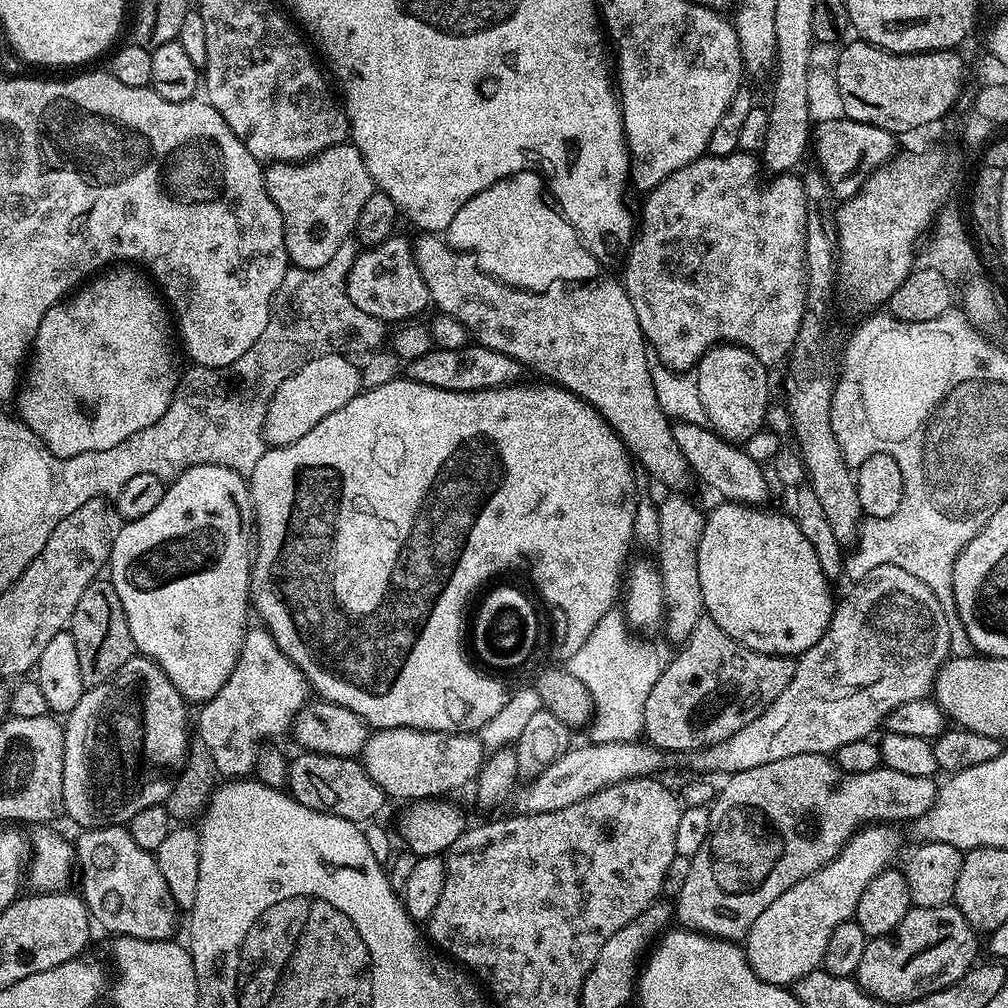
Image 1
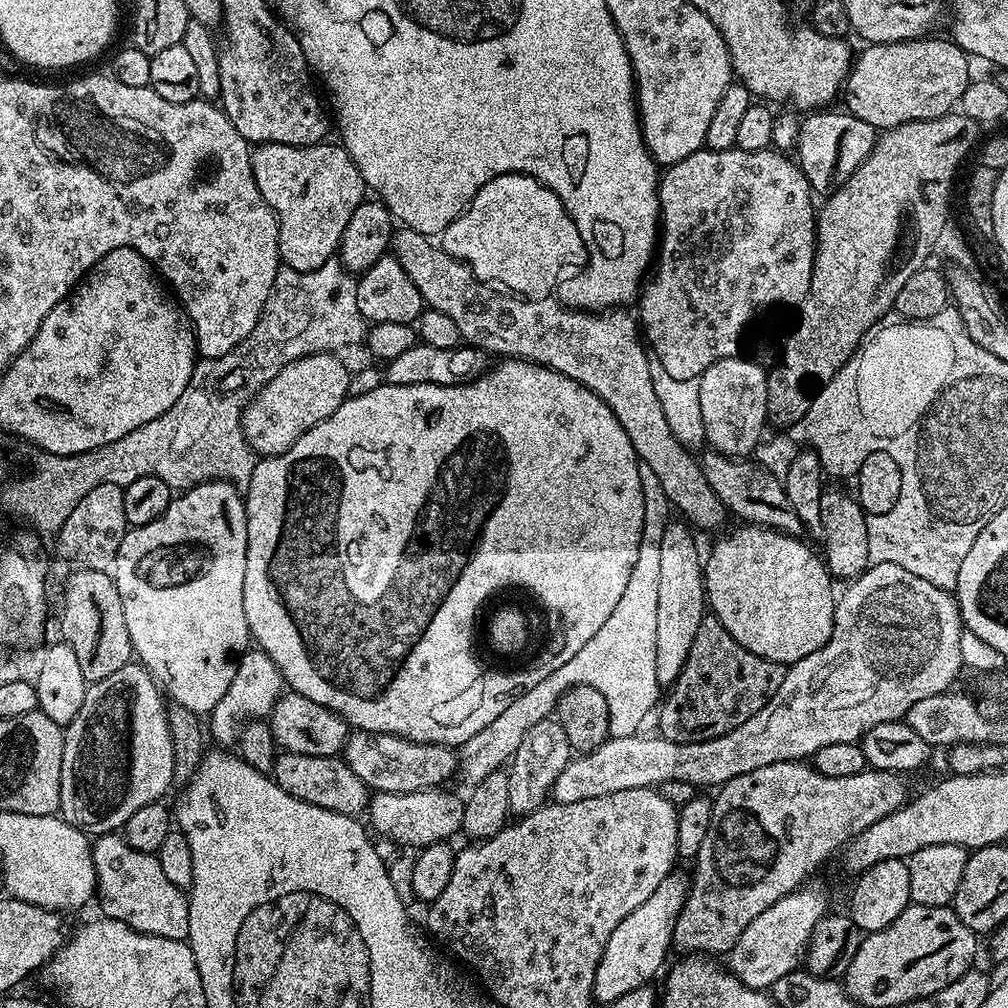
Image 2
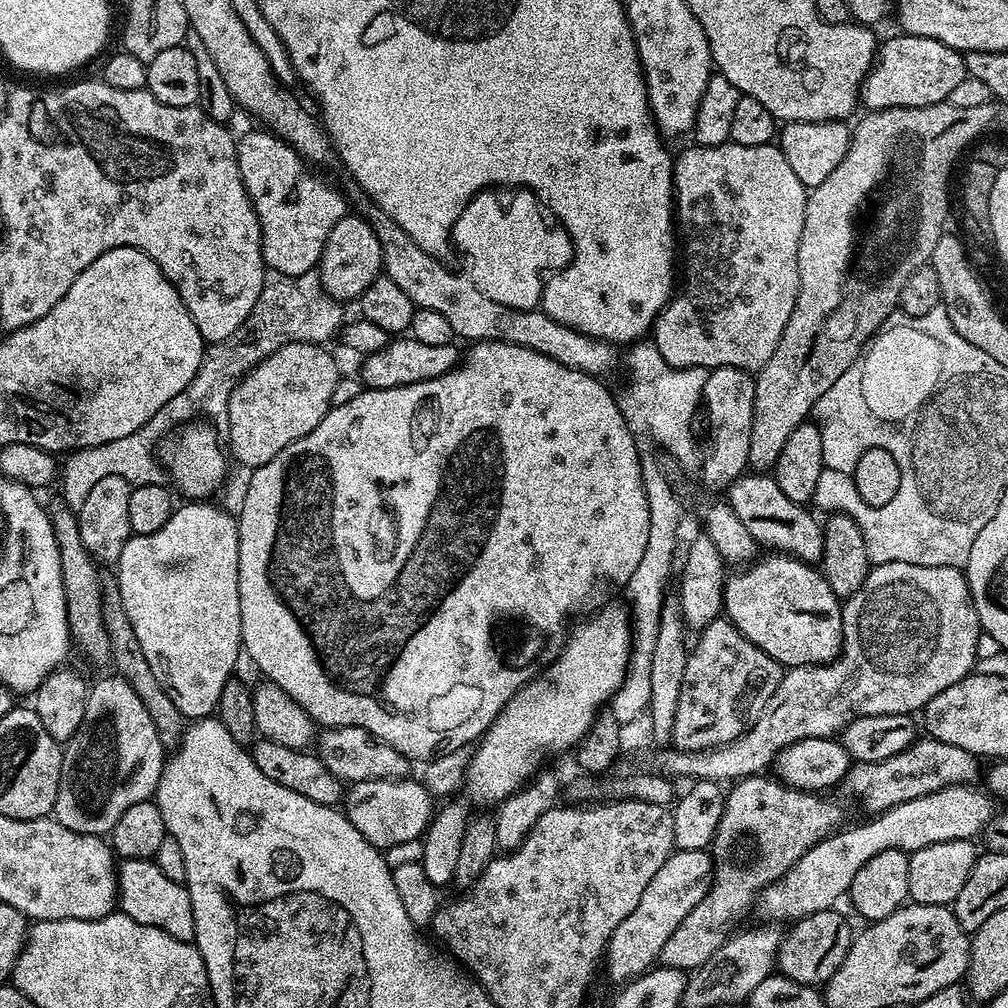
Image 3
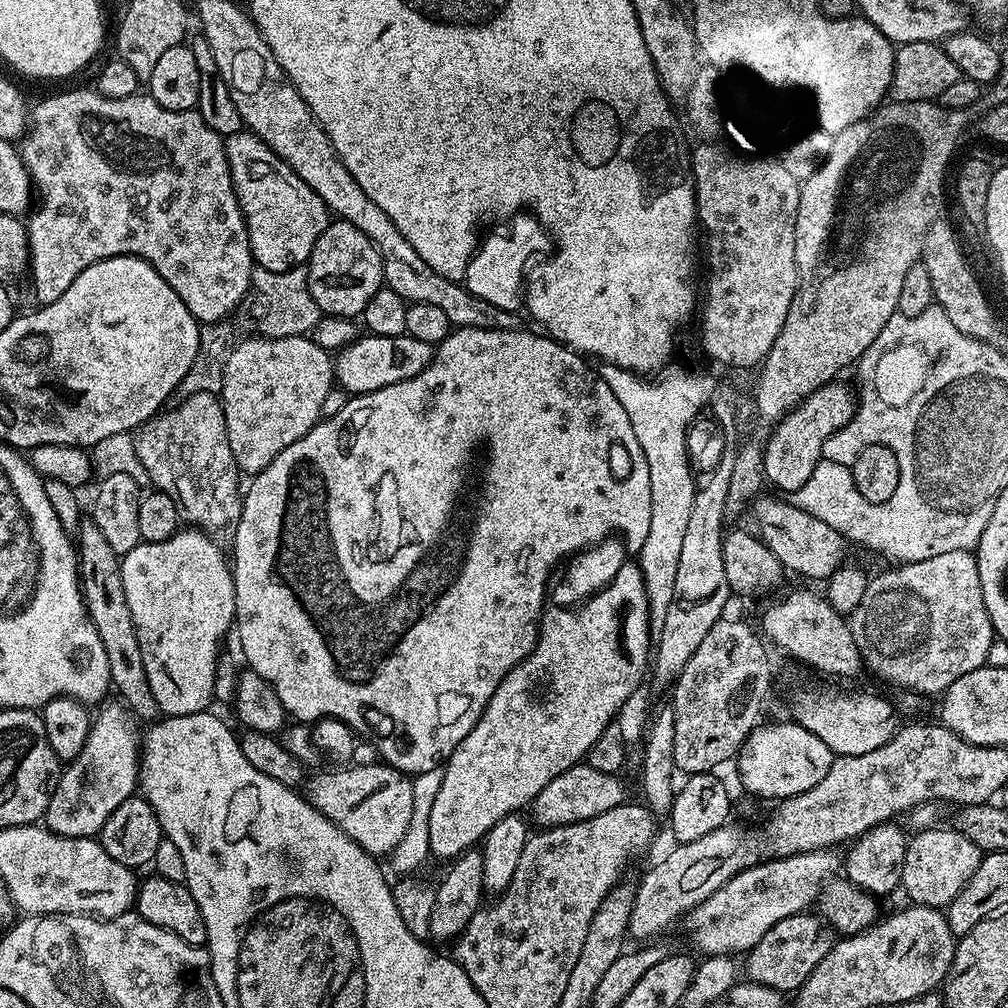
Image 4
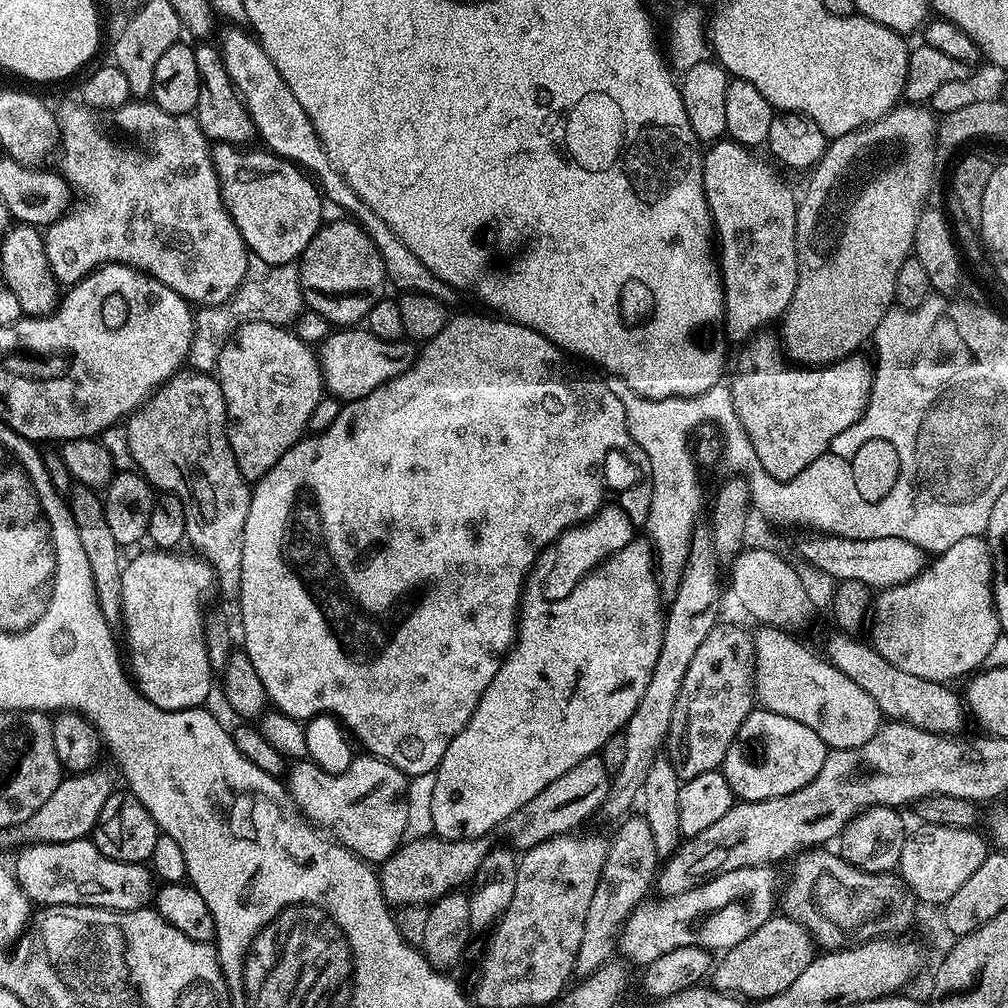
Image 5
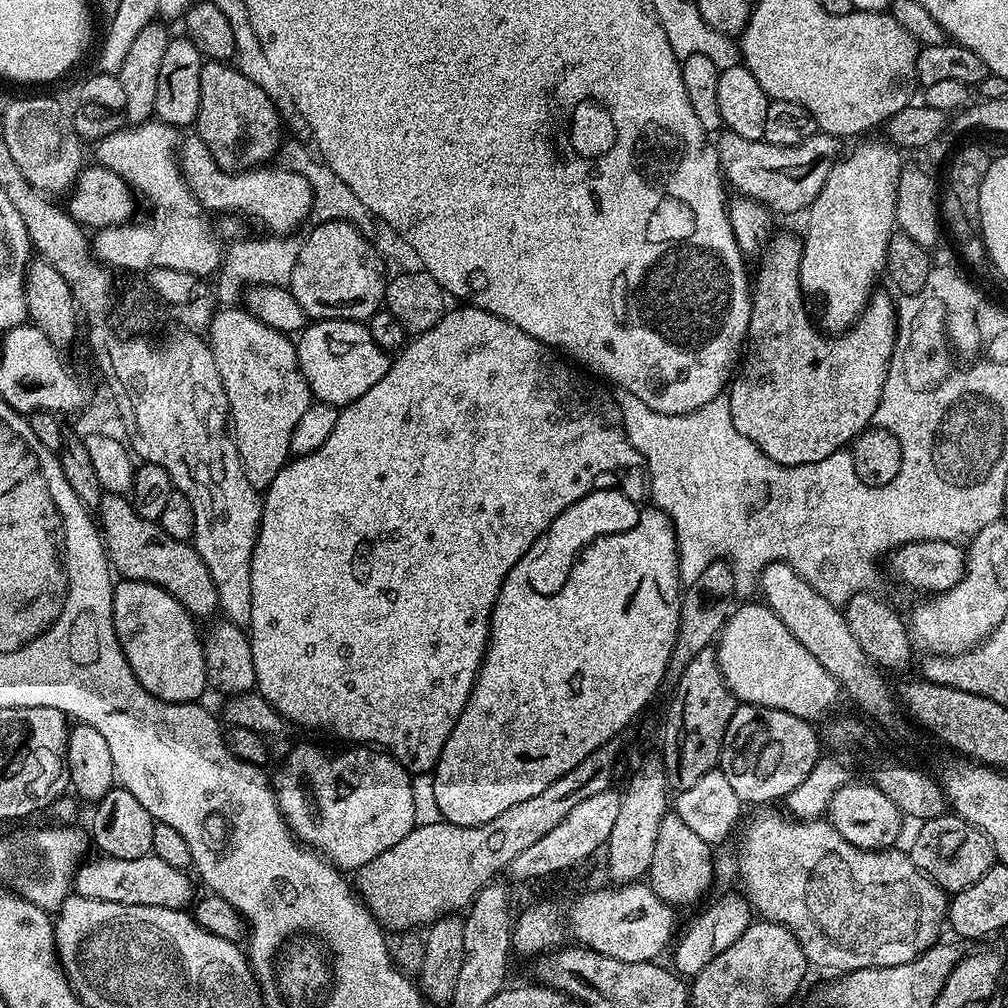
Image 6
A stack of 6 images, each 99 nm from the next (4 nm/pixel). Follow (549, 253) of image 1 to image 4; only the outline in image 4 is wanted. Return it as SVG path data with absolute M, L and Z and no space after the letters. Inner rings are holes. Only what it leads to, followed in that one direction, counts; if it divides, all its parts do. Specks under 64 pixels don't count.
M528 212L517 213L509 221L508 226L510 228L507 232L496 232L479 243L468 264L464 285L473 296L490 302L495 308L516 312L523 305L528 268L526 264L532 256L547 253L551 249L552 239L544 225Z

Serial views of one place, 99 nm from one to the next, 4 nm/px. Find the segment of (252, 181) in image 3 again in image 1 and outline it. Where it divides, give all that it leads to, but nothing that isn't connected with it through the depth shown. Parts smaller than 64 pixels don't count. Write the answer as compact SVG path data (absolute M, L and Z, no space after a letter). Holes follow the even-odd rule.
M351 142L328 148L305 162L271 163L264 168L264 181L278 214L282 214L288 259L306 270L326 266L334 258L338 246L357 231L359 215L374 191L370 170Z

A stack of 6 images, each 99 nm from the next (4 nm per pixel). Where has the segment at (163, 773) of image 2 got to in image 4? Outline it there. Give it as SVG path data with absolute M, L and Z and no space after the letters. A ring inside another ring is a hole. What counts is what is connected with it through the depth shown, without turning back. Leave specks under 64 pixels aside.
M101 703L95 709L86 742L75 760L61 771L60 781L43 814L43 823L59 836L99 837L106 818L110 818L126 798L137 795L142 736L139 731L136 733L137 721L123 703L108 703Z

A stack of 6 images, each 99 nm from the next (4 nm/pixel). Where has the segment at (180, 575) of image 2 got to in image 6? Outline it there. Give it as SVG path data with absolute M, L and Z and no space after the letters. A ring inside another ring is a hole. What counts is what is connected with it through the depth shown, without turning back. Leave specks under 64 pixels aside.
M121 579L112 589L112 621L122 654L126 654L130 670L134 670L134 678L138 678L150 695L175 704L191 704L201 699L204 688L209 687L202 636L196 633L194 617L174 597L157 584Z

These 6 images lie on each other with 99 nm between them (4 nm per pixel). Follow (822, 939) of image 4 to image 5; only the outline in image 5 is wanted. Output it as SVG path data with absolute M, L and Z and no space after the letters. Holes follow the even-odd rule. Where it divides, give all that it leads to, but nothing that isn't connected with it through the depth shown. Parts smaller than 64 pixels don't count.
M783 914L773 915L772 919L762 922L750 938L742 938L738 946L727 949L715 961L710 973L711 987L748 1002L782 994L786 986L790 986L790 982L794 982L794 978L798 978L798 974L802 974L802 970L806 970L808 963L814 959L812 948L814 941L799 922Z

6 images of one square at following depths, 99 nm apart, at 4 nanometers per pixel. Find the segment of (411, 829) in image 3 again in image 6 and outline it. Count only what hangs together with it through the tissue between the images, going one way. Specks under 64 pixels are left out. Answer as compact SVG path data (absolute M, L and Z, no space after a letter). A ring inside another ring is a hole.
M300 744L281 762L271 781L280 812L293 836L301 845L319 852L341 870L366 866L366 862L378 858L382 850L390 850L390 846L402 842L402 838L406 838L406 834L417 825L412 776L408 771L383 750L373 750L368 746L349 748L352 749L341 756L323 756L314 745Z

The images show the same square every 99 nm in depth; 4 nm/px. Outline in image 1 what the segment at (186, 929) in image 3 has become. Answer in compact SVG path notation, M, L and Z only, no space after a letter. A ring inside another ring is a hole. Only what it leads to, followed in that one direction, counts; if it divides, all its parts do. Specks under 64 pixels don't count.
M111 824L105 828L85 828L74 844L74 856L80 863L80 888L88 912L97 925L100 924L108 932L116 932L117 937L129 936L139 940L166 940L173 935L176 928L178 909L172 903L166 880L162 878L162 870L158 870L158 862L153 853L142 850L134 838L130 838L127 827Z

